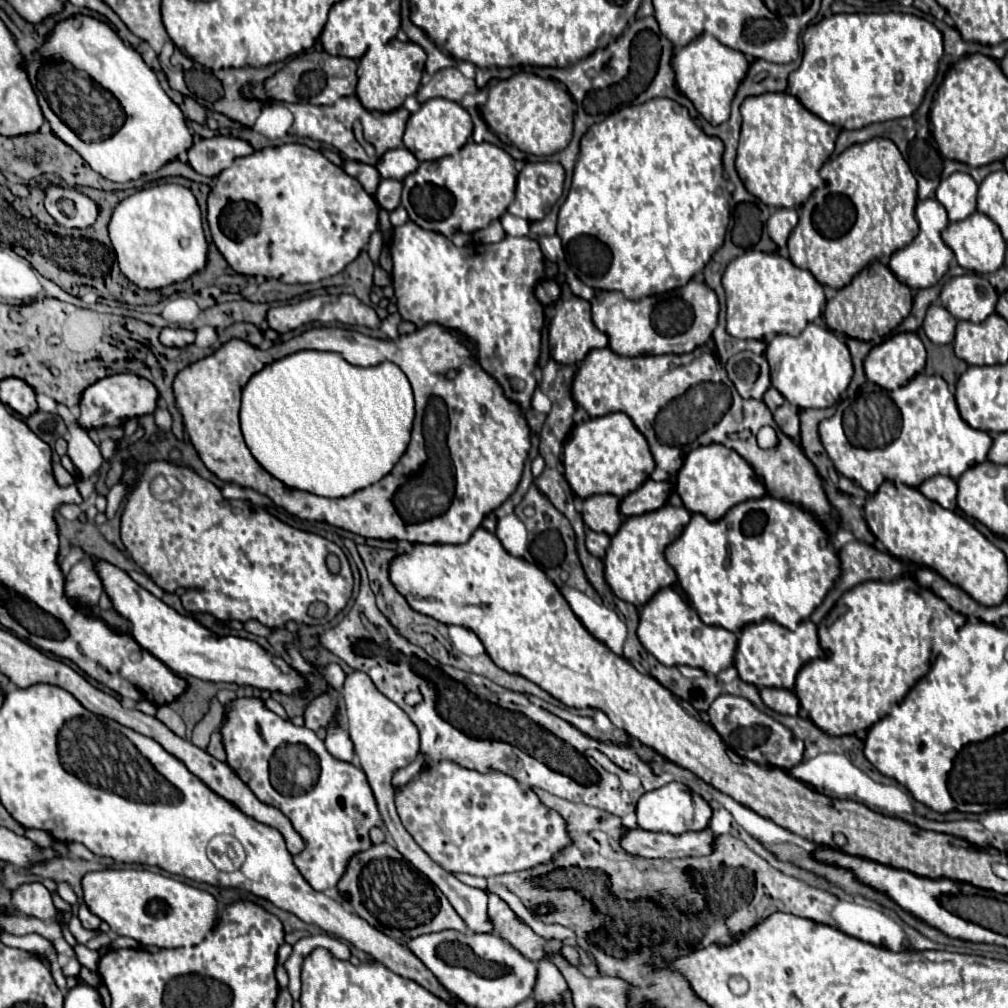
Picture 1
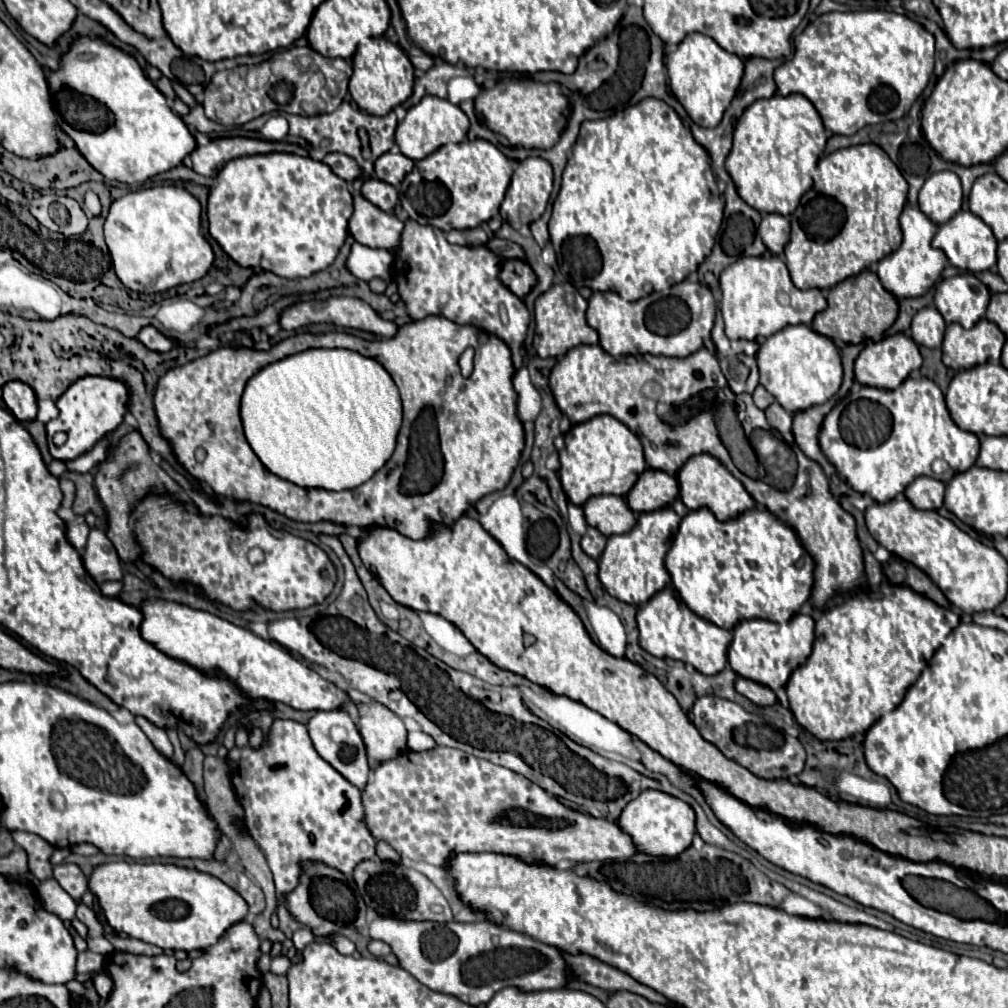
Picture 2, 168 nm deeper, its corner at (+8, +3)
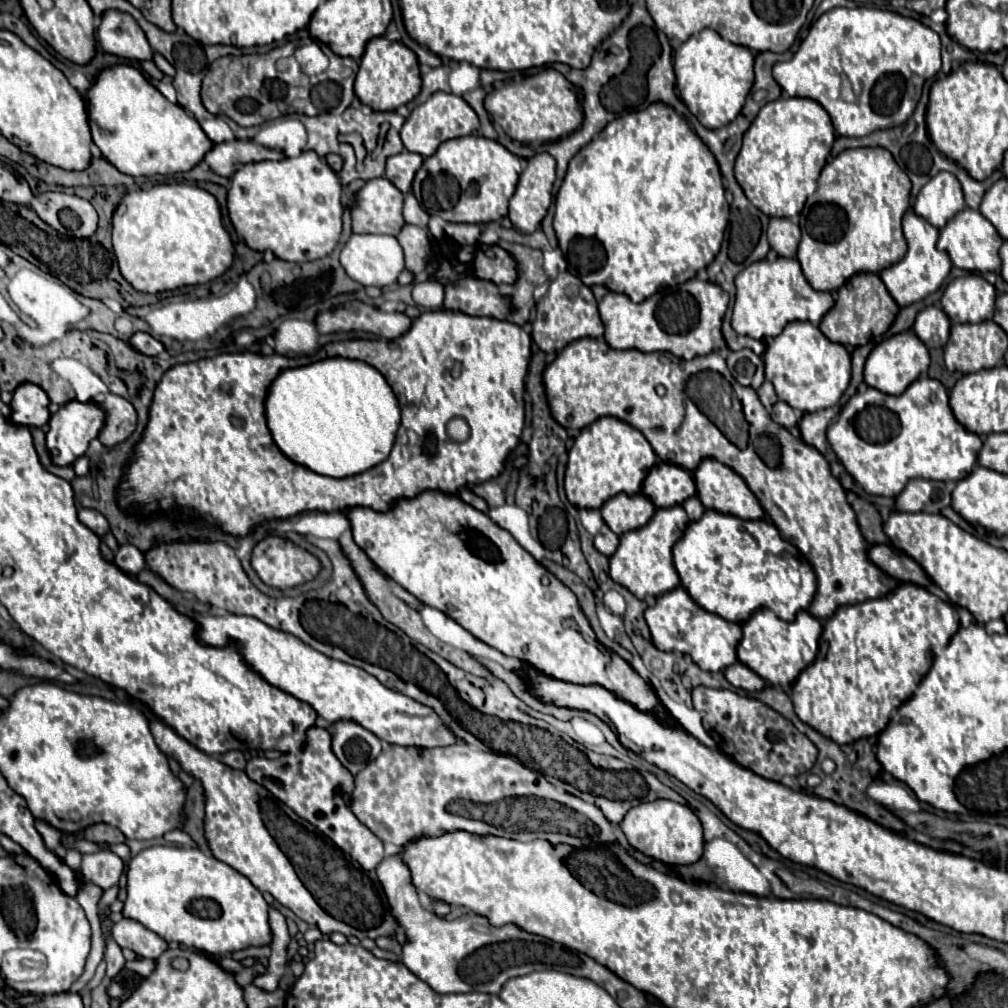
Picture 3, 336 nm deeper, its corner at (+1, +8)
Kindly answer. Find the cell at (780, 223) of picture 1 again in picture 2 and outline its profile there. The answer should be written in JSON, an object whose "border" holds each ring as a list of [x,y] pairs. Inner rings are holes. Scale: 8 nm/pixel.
{"border":[[[764,214],[758,234],[774,256],[782,256],[784,246],[790,242],[790,222],[780,214]]]}

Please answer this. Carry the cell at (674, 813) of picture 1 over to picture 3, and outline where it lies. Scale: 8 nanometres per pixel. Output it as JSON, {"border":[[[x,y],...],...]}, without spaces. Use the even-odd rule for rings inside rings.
{"border":[[[669,799],[647,801],[629,809],[629,813],[621,821],[621,831],[637,851],[663,861],[665,865],[689,865],[703,855],[705,841],[699,817],[687,805]]]}

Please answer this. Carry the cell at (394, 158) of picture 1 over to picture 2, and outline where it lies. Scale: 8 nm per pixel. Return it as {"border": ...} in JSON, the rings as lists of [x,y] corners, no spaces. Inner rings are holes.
{"border":[[[386,152],[376,162],[376,178],[382,182],[388,182],[392,186],[398,186],[404,176],[414,168],[414,162],[406,158],[400,152]]]}

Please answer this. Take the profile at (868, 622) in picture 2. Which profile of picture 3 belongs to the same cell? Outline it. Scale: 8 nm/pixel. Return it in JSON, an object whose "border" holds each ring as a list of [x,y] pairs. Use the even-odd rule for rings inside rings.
{"border":[[[903,583],[885,597],[867,599],[855,605],[843,605],[825,621],[821,633],[823,649],[813,665],[807,665],[799,673],[793,685],[791,701],[795,705],[797,717],[835,743],[853,743],[861,737],[881,733],[889,719],[895,715],[897,707],[913,695],[919,681],[929,671],[935,653],[949,643],[957,629],[957,609],[919,585]]]}

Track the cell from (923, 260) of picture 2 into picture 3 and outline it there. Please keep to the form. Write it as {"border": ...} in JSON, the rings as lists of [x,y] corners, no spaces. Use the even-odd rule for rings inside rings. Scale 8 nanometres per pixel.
{"border":[[[907,209],[907,213],[903,215],[903,233],[905,233],[905,239],[907,239],[907,245],[909,245],[905,257],[899,263],[895,263],[895,265],[891,265],[891,267],[887,267],[887,269],[883,269],[879,273],[881,279],[883,279],[883,283],[889,289],[891,297],[901,307],[911,305],[915,301],[921,301],[929,293],[937,291],[943,285],[943,281],[947,279],[949,271],[951,271],[951,259],[949,259],[949,255],[945,251],[939,251],[935,247],[939,229],[933,227],[927,219],[919,217],[913,209]]]}

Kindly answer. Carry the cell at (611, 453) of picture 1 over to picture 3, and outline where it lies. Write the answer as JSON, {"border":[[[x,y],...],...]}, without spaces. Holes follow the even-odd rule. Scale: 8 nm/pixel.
{"border":[[[599,417],[579,431],[569,449],[565,471],[567,499],[575,507],[599,509],[609,497],[617,493],[635,495],[641,491],[641,483],[655,461],[655,451],[637,429],[617,417]]]}

